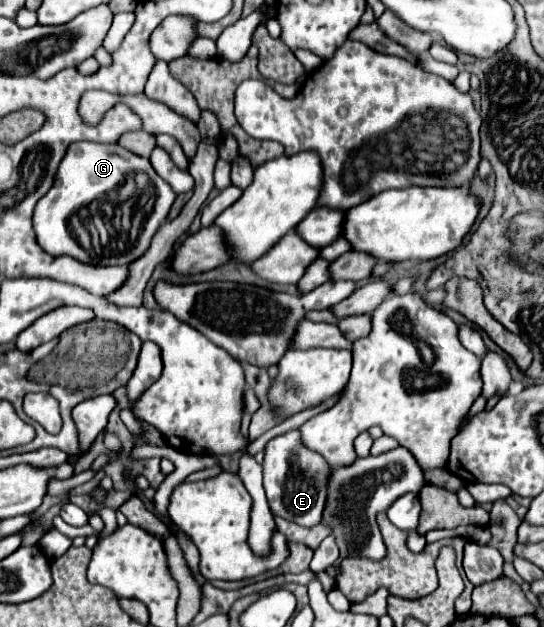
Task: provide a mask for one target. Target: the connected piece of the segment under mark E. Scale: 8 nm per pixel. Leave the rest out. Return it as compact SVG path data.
M289 430L281 436L275 436L265 446L265 460L263 460L263 486L267 492L269 508L299 526L315 526L321 522L325 504L327 504L327 484L331 478L331 464L325 462L325 458L309 450L299 430Z

